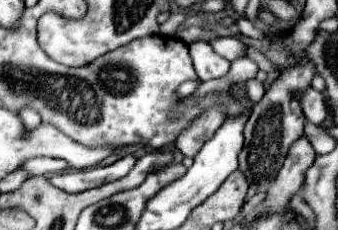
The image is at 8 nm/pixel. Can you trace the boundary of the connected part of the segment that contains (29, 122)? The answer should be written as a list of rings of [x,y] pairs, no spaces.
[[[24,106],[24,108],[22,108],[20,118],[24,120],[24,126],[26,126],[28,130],[34,128],[36,124],[40,124],[40,114],[38,114],[34,108],[30,108],[30,106]]]

